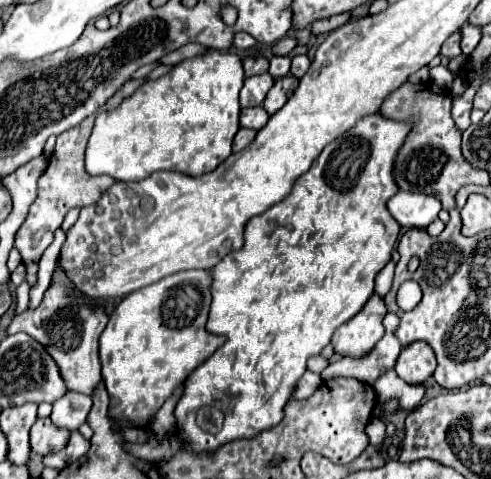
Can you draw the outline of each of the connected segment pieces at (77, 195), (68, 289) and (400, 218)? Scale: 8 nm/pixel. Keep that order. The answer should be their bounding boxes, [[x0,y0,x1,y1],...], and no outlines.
[[14,121,116,287],[8,267,108,395],[388,191,442,229]]

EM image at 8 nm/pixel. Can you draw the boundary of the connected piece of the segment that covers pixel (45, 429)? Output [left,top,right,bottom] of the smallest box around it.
[30,419,70,457]

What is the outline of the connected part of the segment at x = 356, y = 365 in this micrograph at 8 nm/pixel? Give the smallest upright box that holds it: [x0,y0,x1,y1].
[320,313,402,385]

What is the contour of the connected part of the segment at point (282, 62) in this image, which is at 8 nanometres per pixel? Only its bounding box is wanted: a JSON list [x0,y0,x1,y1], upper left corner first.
[270,57,290,79]

